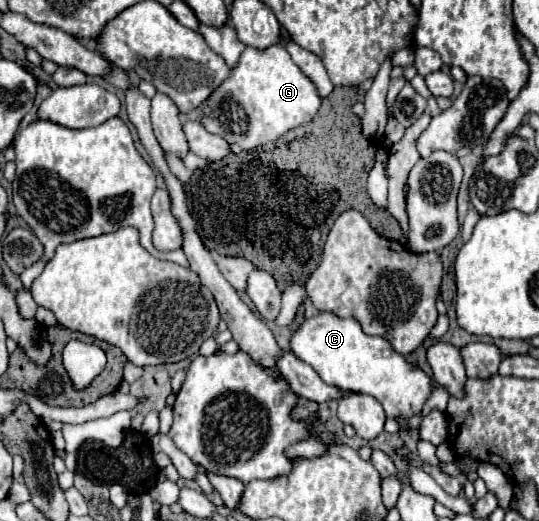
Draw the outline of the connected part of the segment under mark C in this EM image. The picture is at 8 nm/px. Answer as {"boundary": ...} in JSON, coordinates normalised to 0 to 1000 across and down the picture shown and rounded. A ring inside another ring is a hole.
{"boundary":[[[590,599],[564,614],[538,649],[538,672],[549,687],[575,699],[605,737],[694,760],[724,802],[776,795],[801,752],[798,726],[783,710],[764,706],[720,653],[675,641],[660,614],[627,610],[620,599]]]}

